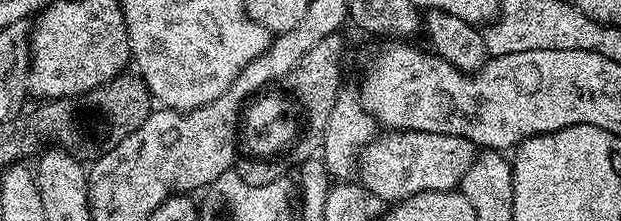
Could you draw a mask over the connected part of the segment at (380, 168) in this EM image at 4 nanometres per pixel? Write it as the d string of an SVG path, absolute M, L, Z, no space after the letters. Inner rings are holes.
M405 130L391 133L379 138L366 160L365 191L382 202L406 200L421 192L453 192L470 173L476 159L475 144L459 136Z

